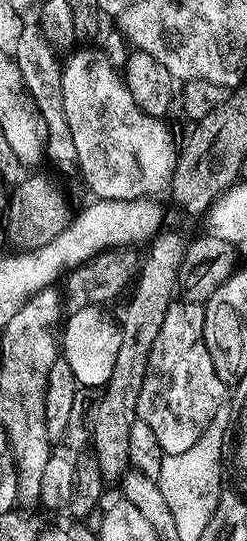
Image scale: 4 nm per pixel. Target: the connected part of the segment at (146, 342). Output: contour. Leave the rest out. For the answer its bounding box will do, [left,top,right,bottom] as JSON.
[92,231,187,481]

